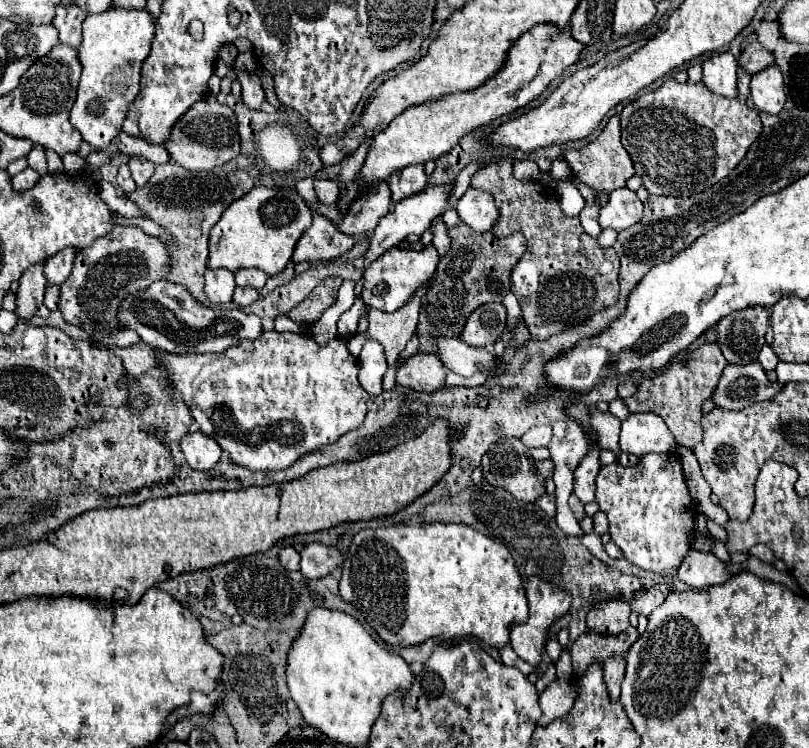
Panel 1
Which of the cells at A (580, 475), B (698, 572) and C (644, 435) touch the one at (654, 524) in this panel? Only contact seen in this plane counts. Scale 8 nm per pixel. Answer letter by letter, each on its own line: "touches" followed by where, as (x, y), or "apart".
A: touches (594, 483)
B: touches (682, 557)
C: touches (655, 453)

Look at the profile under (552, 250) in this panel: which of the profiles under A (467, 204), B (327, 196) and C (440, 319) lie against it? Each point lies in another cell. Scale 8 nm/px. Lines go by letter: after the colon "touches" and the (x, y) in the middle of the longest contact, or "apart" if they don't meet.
A: touches (493, 201)
B: apart
C: touches (520, 257)

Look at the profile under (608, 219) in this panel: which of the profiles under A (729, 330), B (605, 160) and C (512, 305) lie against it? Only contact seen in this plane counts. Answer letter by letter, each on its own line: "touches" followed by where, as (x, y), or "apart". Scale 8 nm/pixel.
A: apart
B: touches (616, 189)
C: apart

